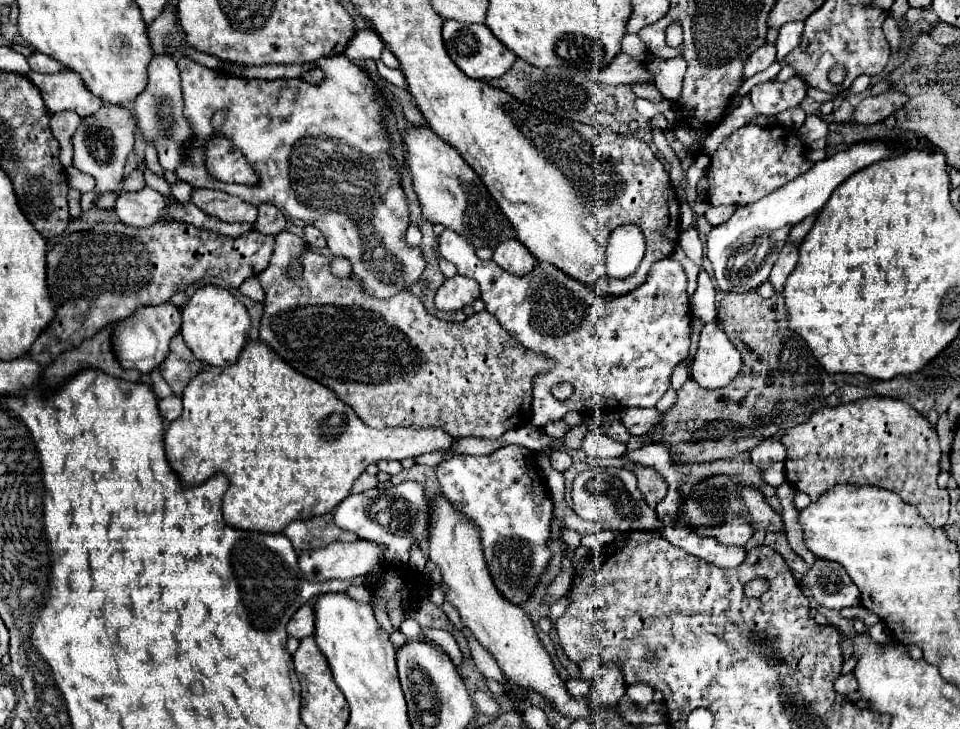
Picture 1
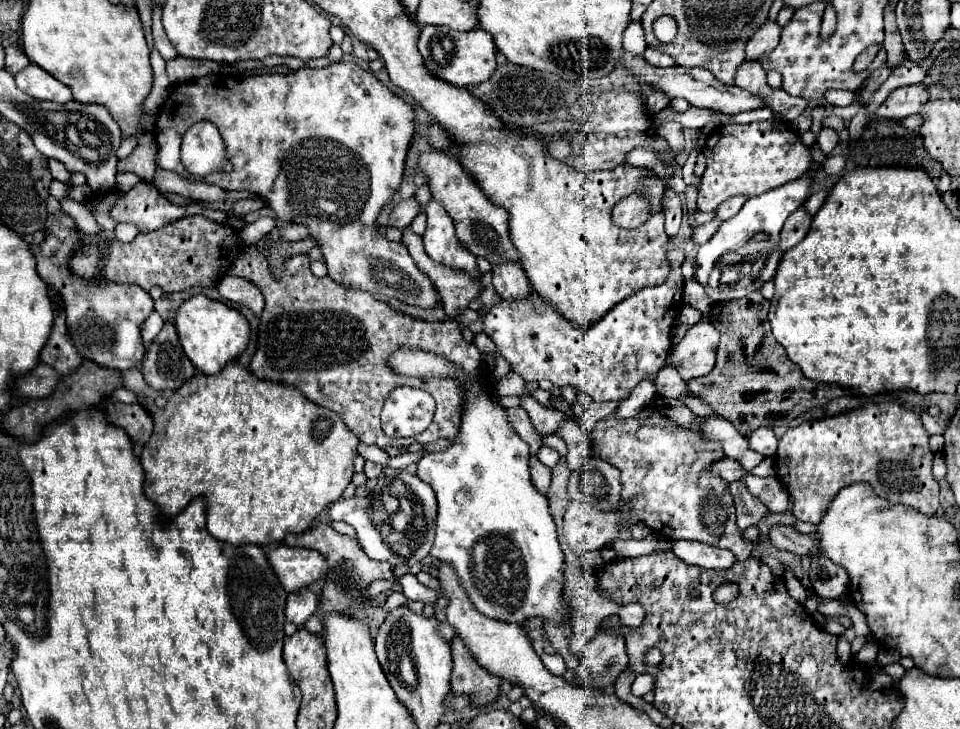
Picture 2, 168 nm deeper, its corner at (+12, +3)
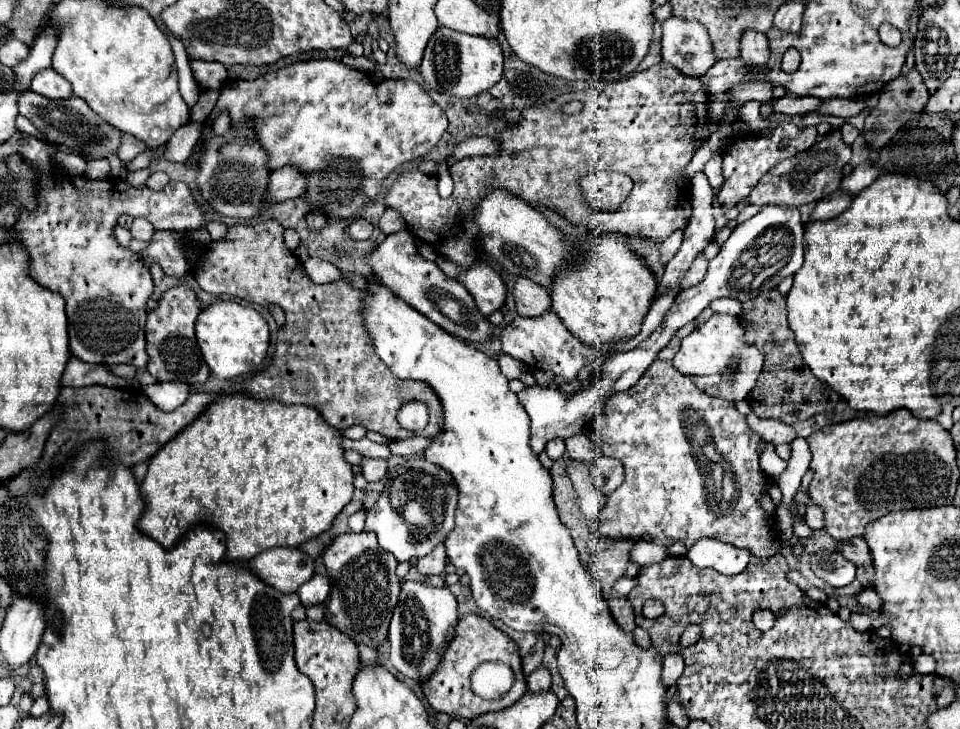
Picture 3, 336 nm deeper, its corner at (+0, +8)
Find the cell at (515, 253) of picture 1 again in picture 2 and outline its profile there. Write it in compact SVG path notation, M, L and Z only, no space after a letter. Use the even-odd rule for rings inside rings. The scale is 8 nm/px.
M502 262L500 266L492 266L492 284L500 298L524 298L528 296L530 282L518 262Z

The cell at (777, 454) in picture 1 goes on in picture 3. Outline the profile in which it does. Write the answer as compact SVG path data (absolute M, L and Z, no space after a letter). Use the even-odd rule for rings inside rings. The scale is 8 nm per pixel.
M750 413L748 425L762 437L762 441L768 441L768 443L774 443L774 445L792 443L796 439L796 431L790 425L784 425L782 421L760 419L754 413Z

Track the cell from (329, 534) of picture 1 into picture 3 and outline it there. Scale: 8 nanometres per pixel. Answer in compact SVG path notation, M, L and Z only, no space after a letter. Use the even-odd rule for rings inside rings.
M360 531L342 533L340 537L336 537L332 545L326 547L322 559L332 587L330 595L324 601L324 619L332 623L332 627L336 627L340 633L348 635L352 641L374 649L380 647L388 637L388 625L400 593L396 557L380 549L372 531Z

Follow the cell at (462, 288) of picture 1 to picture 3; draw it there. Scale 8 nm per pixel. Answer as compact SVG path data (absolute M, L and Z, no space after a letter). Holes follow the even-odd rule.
M438 257L436 263L448 277L462 281L462 285L476 299L476 305L482 311L482 315L488 317L504 305L506 285L504 285L502 277L498 273L494 273L486 263L478 263L468 271L456 269L456 265L452 261L446 261L444 257Z

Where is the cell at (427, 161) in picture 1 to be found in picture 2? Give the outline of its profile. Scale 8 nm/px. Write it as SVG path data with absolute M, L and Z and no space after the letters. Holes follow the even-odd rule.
M442 150L422 152L418 158L418 170L426 176L426 186L430 188L432 198L436 198L436 202L440 202L452 218L456 236L468 246L474 256L482 256L490 264L498 264L504 260L518 262L518 252L508 236L508 212L500 210L500 206L494 206L452 156Z

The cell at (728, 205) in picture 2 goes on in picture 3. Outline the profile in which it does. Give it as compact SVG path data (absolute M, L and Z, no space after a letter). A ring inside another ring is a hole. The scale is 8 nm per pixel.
M830 131L824 135L822 141L812 145L808 151L802 151L796 157L790 157L788 161L780 161L780 165L774 165L754 187L750 193L752 205L788 205L788 207L800 207L806 203L820 201L834 193L840 187L842 181L842 169L852 157L852 147L842 141L840 131Z

